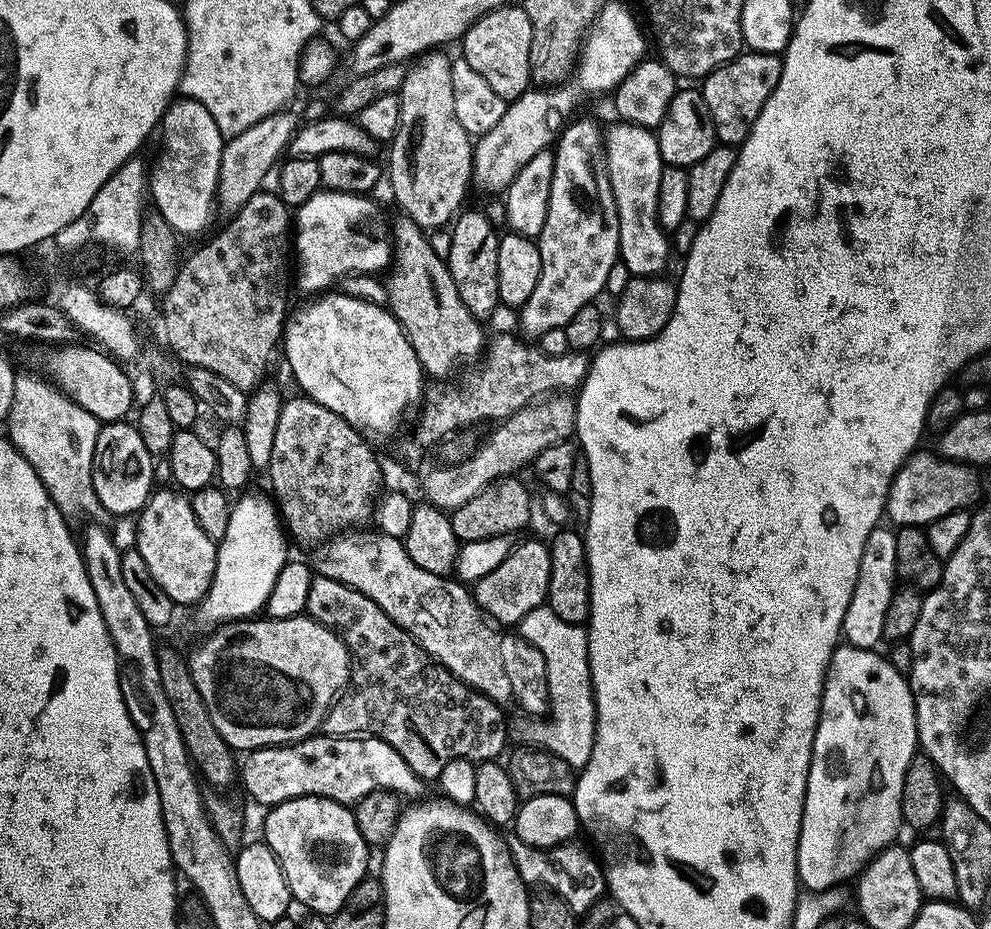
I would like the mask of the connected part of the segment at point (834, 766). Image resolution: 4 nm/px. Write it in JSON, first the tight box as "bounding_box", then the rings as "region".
{"bounding_box":[798,646,920,892],"region":[[[841,646],[832,655],[832,665],[828,667],[828,677],[824,679],[824,697],[820,707],[820,721],[818,730],[814,738],[814,754],[812,755],[812,765],[810,766],[810,778],[808,779],[808,789],[806,790],[806,806],[804,807],[804,817],[802,818],[802,834],[800,835],[800,845],[798,846],[798,870],[800,871],[801,885],[810,892],[826,892],[832,888],[839,888],[847,885],[848,880],[855,881],[865,868],[877,856],[893,847],[900,836],[900,828],[904,824],[904,811],[902,810],[902,794],[904,793],[904,783],[906,774],[910,770],[910,762],[918,754],[920,735],[916,725],[916,697],[912,695],[912,685],[909,681],[892,665],[891,659],[887,655],[879,656],[879,651],[867,652],[861,648],[851,646]]]}

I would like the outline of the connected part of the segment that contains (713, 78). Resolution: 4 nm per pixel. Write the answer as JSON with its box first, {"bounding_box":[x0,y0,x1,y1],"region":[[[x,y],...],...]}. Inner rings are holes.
{"bounding_box":[702,52,784,149],"region":[[[748,52],[704,77],[702,91],[706,106],[710,106],[710,118],[714,118],[716,138],[721,145],[739,149],[748,141],[754,122],[758,122],[766,102],[770,102],[774,90],[778,90],[778,82],[782,82],[783,69],[784,61],[780,56]]]}

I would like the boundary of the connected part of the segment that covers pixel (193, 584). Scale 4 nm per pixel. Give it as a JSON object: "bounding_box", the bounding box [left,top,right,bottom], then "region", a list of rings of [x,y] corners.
{"bounding_box":[135,490,218,606],"region":[[[176,490],[160,491],[153,495],[143,512],[139,513],[140,529],[136,532],[135,547],[142,554],[142,558],[146,558],[146,566],[150,566],[150,574],[157,589],[167,599],[172,600],[177,606],[196,606],[208,595],[216,578],[218,544],[217,541],[206,538],[202,526],[198,526],[192,501],[187,495]]]}

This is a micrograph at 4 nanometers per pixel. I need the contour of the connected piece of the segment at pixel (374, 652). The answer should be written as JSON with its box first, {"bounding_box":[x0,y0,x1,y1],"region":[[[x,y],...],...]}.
{"bounding_box":[307,575,508,782],"region":[[[317,575],[310,586],[307,613],[322,626],[326,626],[332,632],[337,632],[340,639],[343,640],[346,647],[348,647],[348,653],[352,656],[352,679],[346,691],[341,695],[340,699],[332,705],[331,710],[328,711],[328,717],[324,719],[324,726],[322,729],[323,735],[371,738],[386,742],[394,750],[398,750],[398,754],[402,754],[406,766],[410,766],[410,770],[414,770],[416,777],[425,782],[431,782],[431,780],[432,782],[439,781],[442,770],[446,770],[446,766],[450,766],[450,762],[454,762],[455,760],[471,760],[473,764],[479,766],[501,759],[500,755],[508,748],[508,724],[504,721],[505,709],[501,707],[501,705],[495,704],[490,697],[484,696],[481,692],[477,692],[476,689],[468,687],[467,684],[460,681],[452,672],[447,672],[445,668],[441,668],[432,657],[425,654],[422,650],[422,646],[416,643],[416,640],[409,632],[398,627],[374,601],[370,598],[366,598],[366,594],[362,594],[353,588],[348,588],[345,584],[334,582],[325,576]]]}

